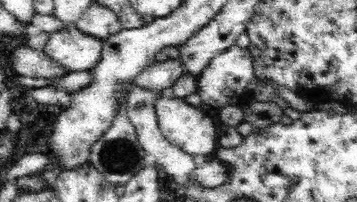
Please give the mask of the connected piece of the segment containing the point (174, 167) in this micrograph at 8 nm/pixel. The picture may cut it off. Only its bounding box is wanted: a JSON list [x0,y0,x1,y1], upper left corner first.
[126,87,197,186]

